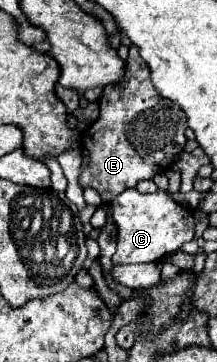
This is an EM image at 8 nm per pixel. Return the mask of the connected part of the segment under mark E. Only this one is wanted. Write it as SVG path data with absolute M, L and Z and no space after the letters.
M130 45L126 59L128 75L120 87L106 87L100 97L100 115L88 125L82 135L82 149L86 151L80 171L82 189L94 187L102 201L110 203L124 189L136 187L142 179L152 179L174 165L174 159L186 147L186 113L170 99L156 93L150 81L150 67L138 55L138 47Z

